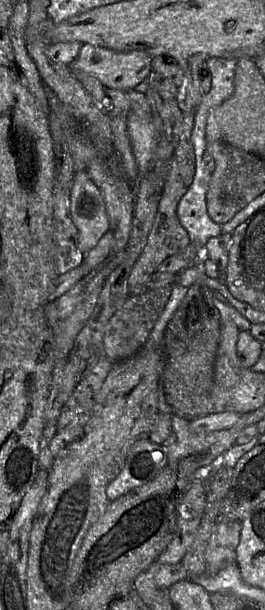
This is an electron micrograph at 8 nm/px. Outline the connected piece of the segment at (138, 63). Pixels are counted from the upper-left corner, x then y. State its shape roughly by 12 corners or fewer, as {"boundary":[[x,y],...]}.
{"boundary":[[83,44],[68,66],[127,92],[152,73],[144,51]]}

